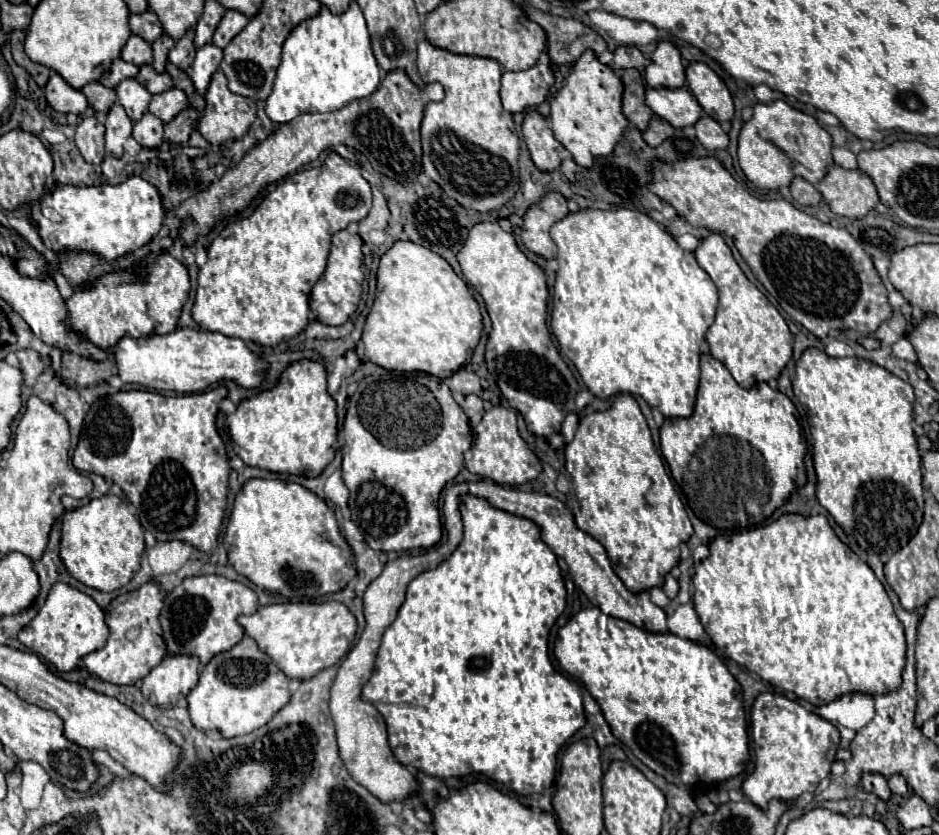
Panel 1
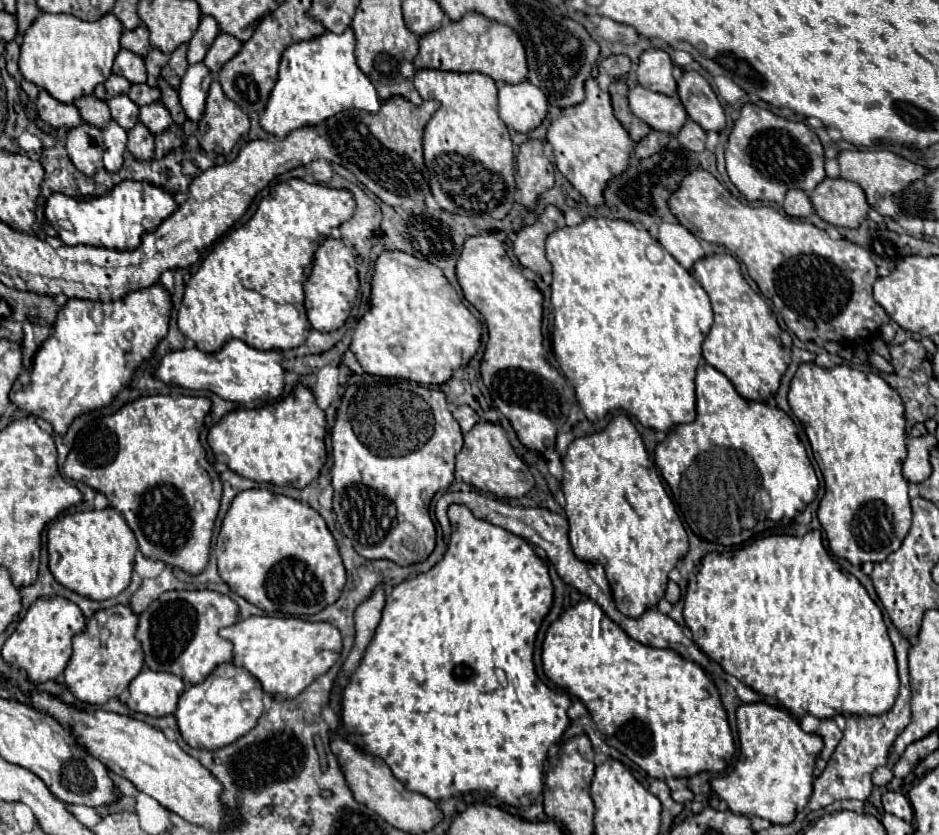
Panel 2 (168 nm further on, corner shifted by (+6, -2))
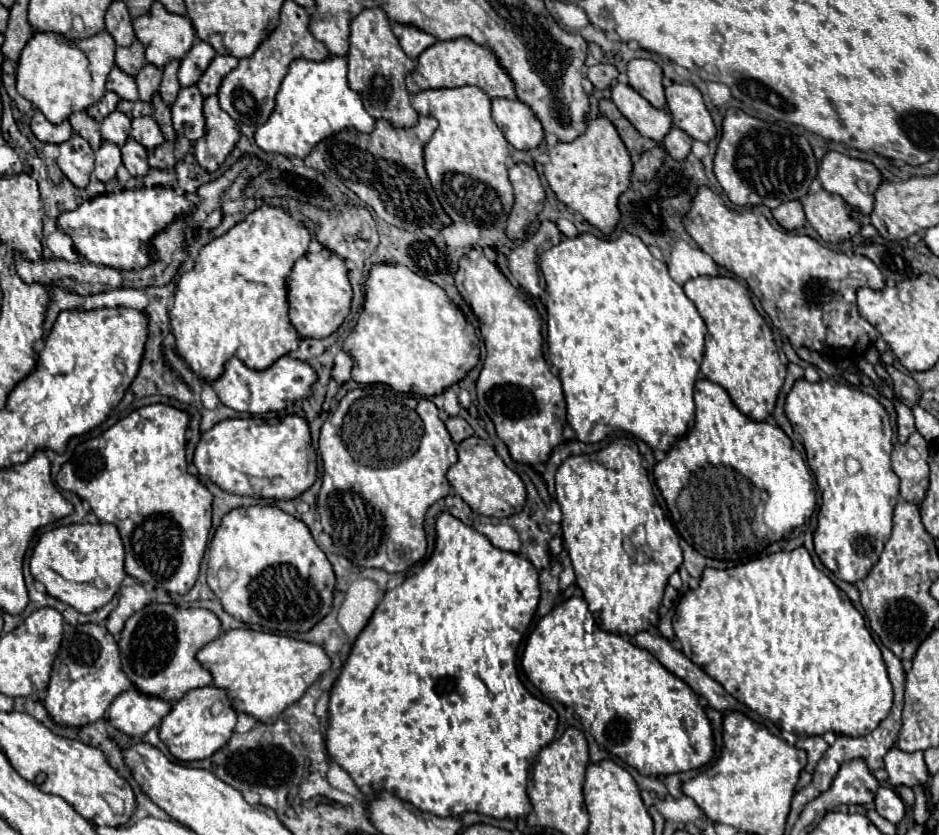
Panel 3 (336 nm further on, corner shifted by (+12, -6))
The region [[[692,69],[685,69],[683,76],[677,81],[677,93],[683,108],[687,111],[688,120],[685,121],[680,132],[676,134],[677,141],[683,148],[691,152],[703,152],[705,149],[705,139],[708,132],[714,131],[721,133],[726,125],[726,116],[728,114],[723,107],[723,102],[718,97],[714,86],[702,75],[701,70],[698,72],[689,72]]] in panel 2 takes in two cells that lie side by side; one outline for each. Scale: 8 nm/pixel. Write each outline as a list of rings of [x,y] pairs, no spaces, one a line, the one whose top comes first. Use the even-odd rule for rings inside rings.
[[[685,69],[683,76],[676,81],[676,95],[687,111],[688,119],[699,124],[706,133],[721,133],[725,128],[728,112],[725,111],[714,86],[710,85],[701,70],[689,72],[690,70],[692,69]]]
[[[688,119],[675,137],[677,137],[679,144],[681,144],[683,148],[686,148],[687,151],[698,153],[706,150],[706,136],[707,133],[704,132],[703,128],[700,128],[699,124]]]

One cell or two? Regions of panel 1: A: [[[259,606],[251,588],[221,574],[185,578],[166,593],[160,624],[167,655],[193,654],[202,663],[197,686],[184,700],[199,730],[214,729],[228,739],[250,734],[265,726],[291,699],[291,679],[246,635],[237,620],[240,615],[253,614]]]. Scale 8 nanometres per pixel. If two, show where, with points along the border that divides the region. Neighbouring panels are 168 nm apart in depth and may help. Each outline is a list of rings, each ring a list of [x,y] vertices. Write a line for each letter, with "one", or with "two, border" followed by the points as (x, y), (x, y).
A: two, border (246, 635), (229, 649), (213, 655), (202, 665)

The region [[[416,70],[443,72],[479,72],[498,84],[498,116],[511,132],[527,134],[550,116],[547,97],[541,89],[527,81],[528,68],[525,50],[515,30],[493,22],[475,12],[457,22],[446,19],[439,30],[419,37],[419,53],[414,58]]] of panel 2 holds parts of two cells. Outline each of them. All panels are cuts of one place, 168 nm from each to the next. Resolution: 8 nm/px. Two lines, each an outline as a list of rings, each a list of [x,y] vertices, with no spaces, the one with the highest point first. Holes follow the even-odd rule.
[[[475,12],[466,14],[457,22],[446,19],[446,24],[439,30],[420,36],[419,53],[414,58],[414,67],[416,70],[479,72],[497,84],[520,84],[528,76],[525,50],[515,30]]]
[[[527,79],[520,84],[498,84],[498,116],[511,132],[527,134],[550,116],[547,97]]]

